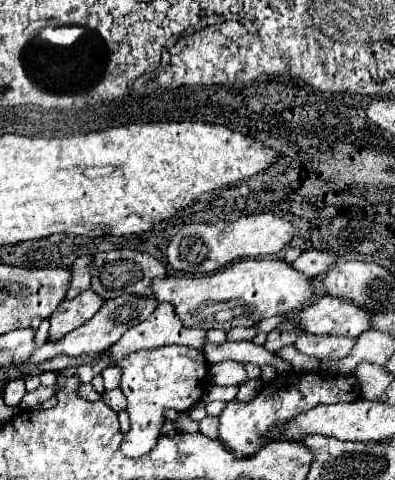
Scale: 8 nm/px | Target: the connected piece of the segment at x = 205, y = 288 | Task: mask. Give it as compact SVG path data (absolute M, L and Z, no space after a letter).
M242 259L236 261L222 271L216 271L206 277L166 277L166 279L154 279L152 281L154 299L156 301L168 301L176 307L178 317L188 327L200 327L204 331L208 329L234 329L234 327L252 327L262 319L268 319L272 315L286 315L290 311L300 309L306 305L306 301L314 299L314 287L312 279L304 277L300 271L296 271L290 263L282 259Z

